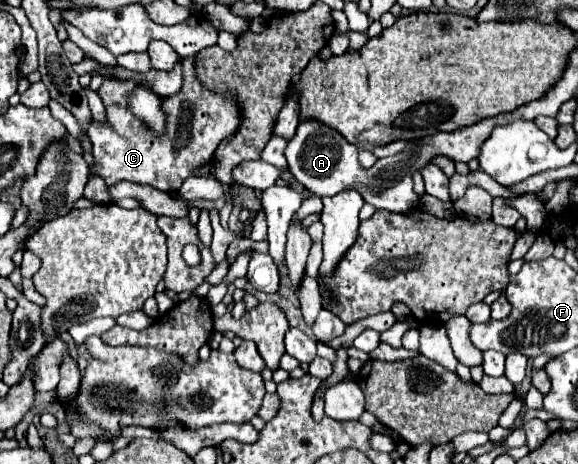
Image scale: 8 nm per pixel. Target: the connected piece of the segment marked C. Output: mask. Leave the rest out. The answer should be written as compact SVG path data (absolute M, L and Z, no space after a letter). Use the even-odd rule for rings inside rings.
M194 56L184 60L184 84L180 88L180 92L176 92L174 96L168 96L164 102L164 108L168 112L168 126L166 126L166 134L162 138L152 136L142 122L138 122L132 111L128 108L128 92L126 86L134 86L136 80L108 80L100 86L98 94L106 106L106 120L102 122L93 121L88 128L90 140L92 140L92 156L94 156L94 168L92 174L98 174L106 180L108 186L120 182L120 180L130 180L130 182L138 182L138 184L148 184L154 186L162 192L178 192L182 182L192 176L192 170L196 166L202 166L204 162L212 160L212 154L218 146L218 142L222 140L222 136L226 138L228 134L232 134L232 130L236 130L236 126L240 124L240 116L236 116L236 106L230 98L230 94L222 96L222 94L214 94L208 88L204 88L196 76L194 76Z

